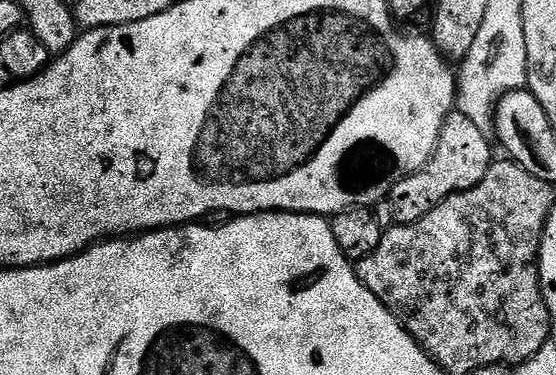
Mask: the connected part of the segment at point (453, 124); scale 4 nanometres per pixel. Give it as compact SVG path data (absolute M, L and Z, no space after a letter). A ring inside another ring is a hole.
M458 111L449 113L440 132L436 150L421 169L404 177L391 189L386 198L392 225L409 225L426 215L435 205L450 195L474 187L486 175L494 154L488 146L489 138L466 115Z

